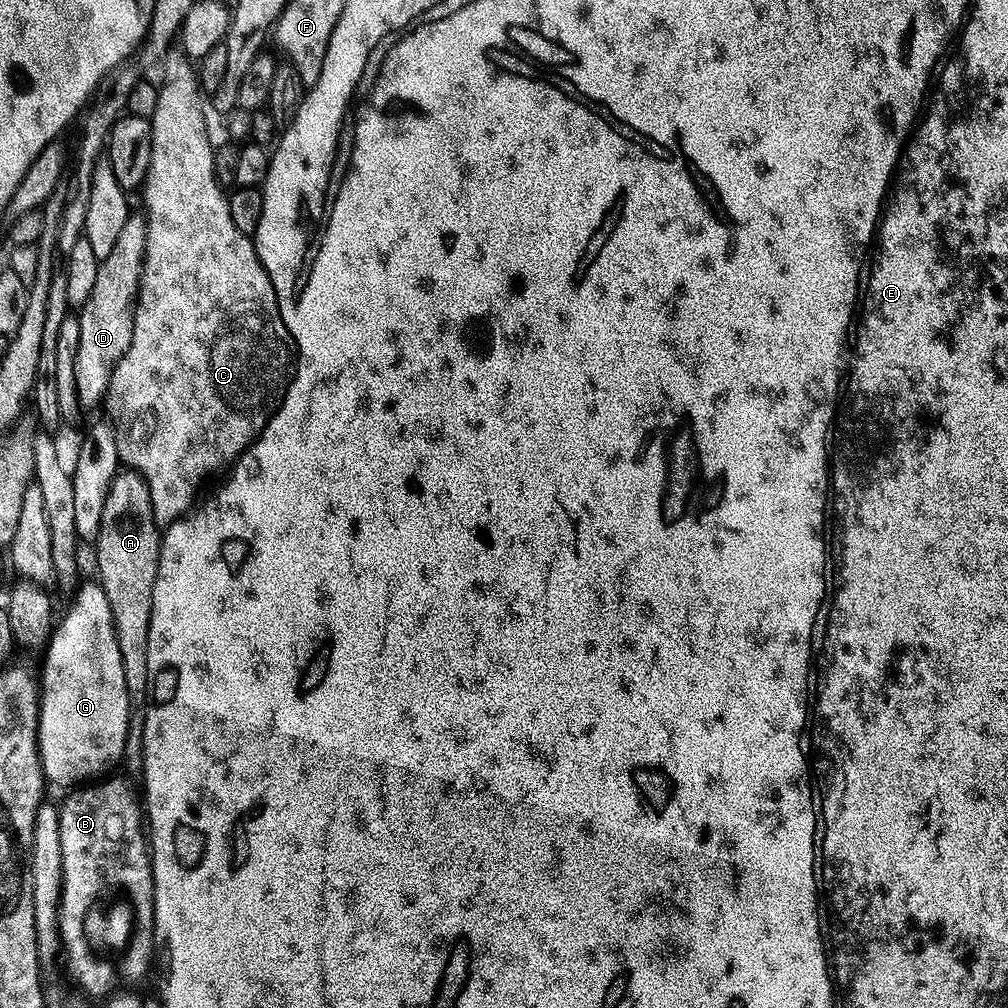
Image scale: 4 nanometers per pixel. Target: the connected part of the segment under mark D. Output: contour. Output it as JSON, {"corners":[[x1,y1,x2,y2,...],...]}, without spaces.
{"corners":[[129,215,118,242,114,242,110,254,100,261,98,274,94,278,94,290,90,298,79,309,78,354,74,366,74,382,78,386,78,402,81,409,88,410,103,401,112,371,117,362,126,354,130,338,134,334,136,296,140,292,140,275,146,250,148,221,143,215]]}

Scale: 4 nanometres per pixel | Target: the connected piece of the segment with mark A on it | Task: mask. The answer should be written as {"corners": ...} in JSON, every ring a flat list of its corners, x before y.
{"corners":[[121,470,116,473,114,482,106,494,106,506,102,508,100,532,96,535,96,572,98,583,110,602,110,614,114,618,114,630,118,638,118,650,122,650,122,670,126,670,126,690,132,704,132,715,128,718,128,741,124,747,123,763,128,763,132,772,139,773,144,767,144,713,150,699,150,685,146,670,146,646,150,646,150,614,154,602,154,582,158,574,158,558,162,539,161,525,156,523,150,502,150,490,138,473]]}

